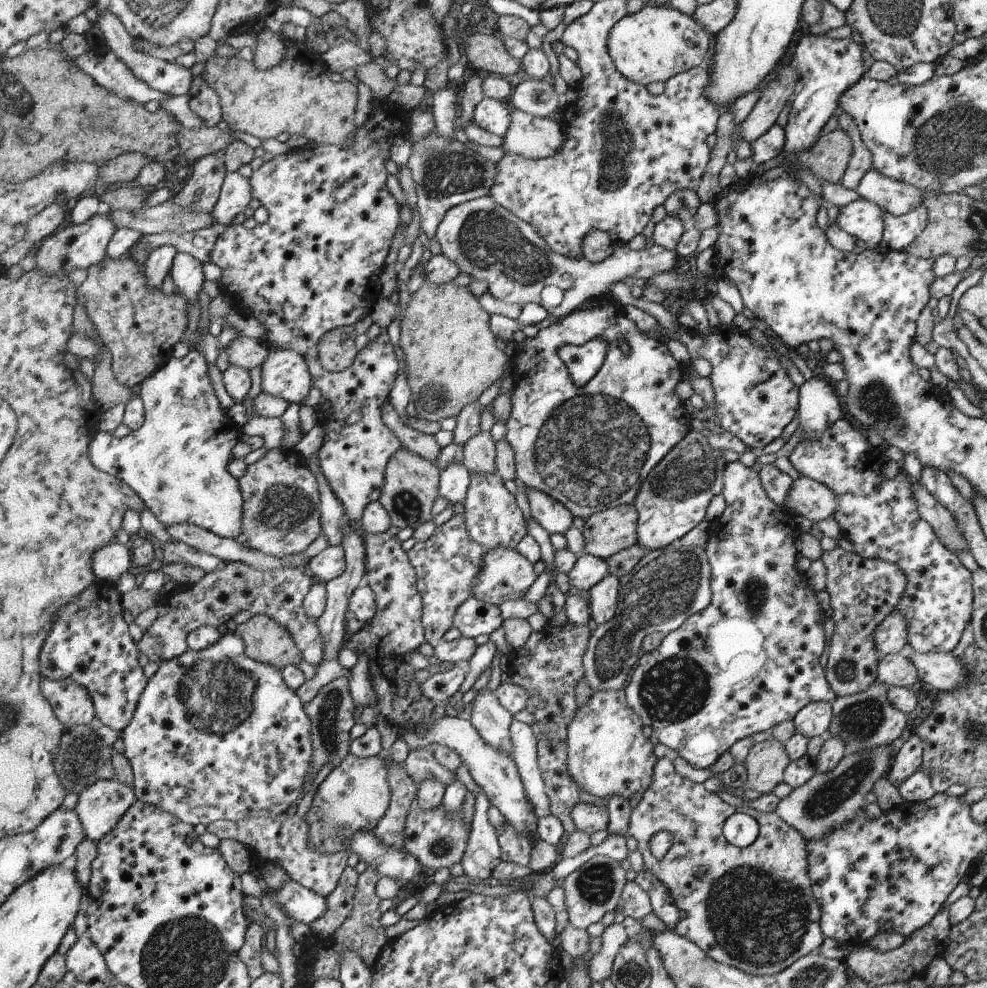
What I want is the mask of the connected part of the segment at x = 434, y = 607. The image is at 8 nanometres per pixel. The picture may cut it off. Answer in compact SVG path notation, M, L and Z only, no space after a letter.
M456 513L447 522L435 528L435 531L424 542L417 542L409 550L410 562L418 572L418 590L424 600L424 627L426 642L433 646L438 644L447 630L453 626L453 618L456 610L473 596L473 580L477 579L478 571L483 565L485 548L470 536L467 529L466 516L464 513Z

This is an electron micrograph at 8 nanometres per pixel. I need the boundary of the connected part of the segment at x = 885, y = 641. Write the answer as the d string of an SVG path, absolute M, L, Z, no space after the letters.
M900 613L888 615L876 628L876 647L881 656L907 650L907 622Z

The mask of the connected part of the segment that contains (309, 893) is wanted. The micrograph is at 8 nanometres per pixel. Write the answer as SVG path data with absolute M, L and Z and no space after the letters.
M292 878L273 891L273 895L290 919L305 925L326 912L326 899Z

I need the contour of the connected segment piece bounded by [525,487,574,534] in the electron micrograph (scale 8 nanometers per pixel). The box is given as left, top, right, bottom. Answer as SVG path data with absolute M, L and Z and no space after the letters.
M528 487L525 493L531 516L544 530L564 534L572 526L574 516L559 500L532 487Z

